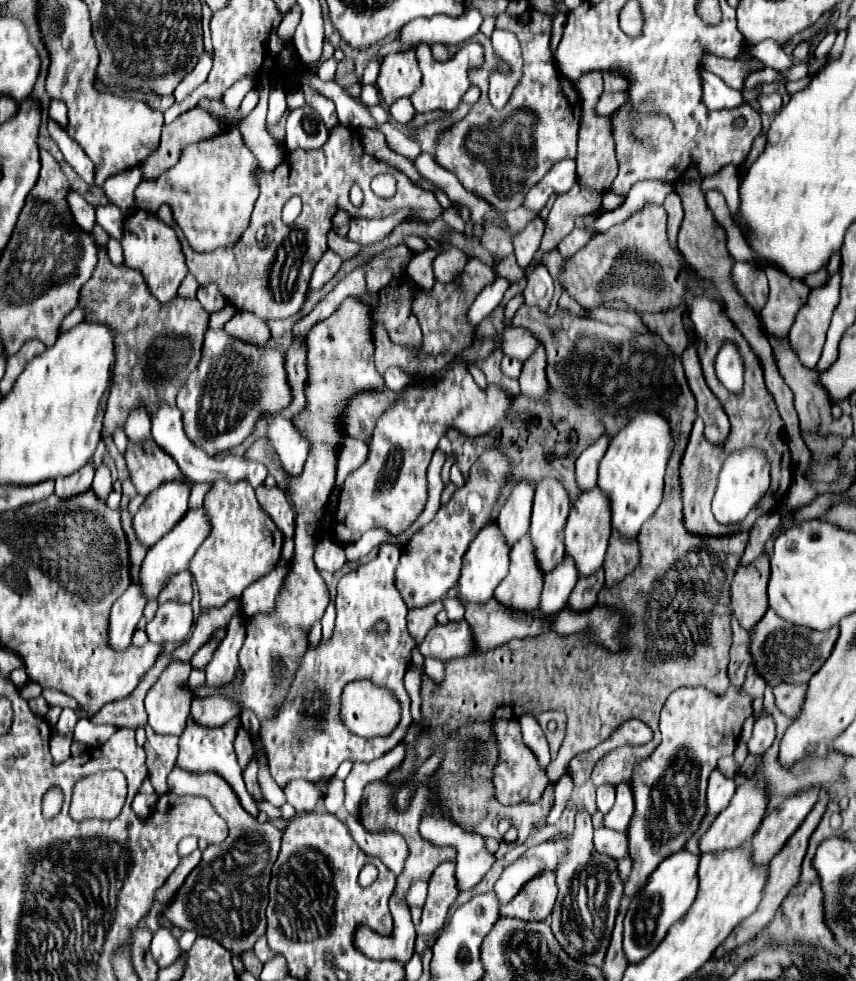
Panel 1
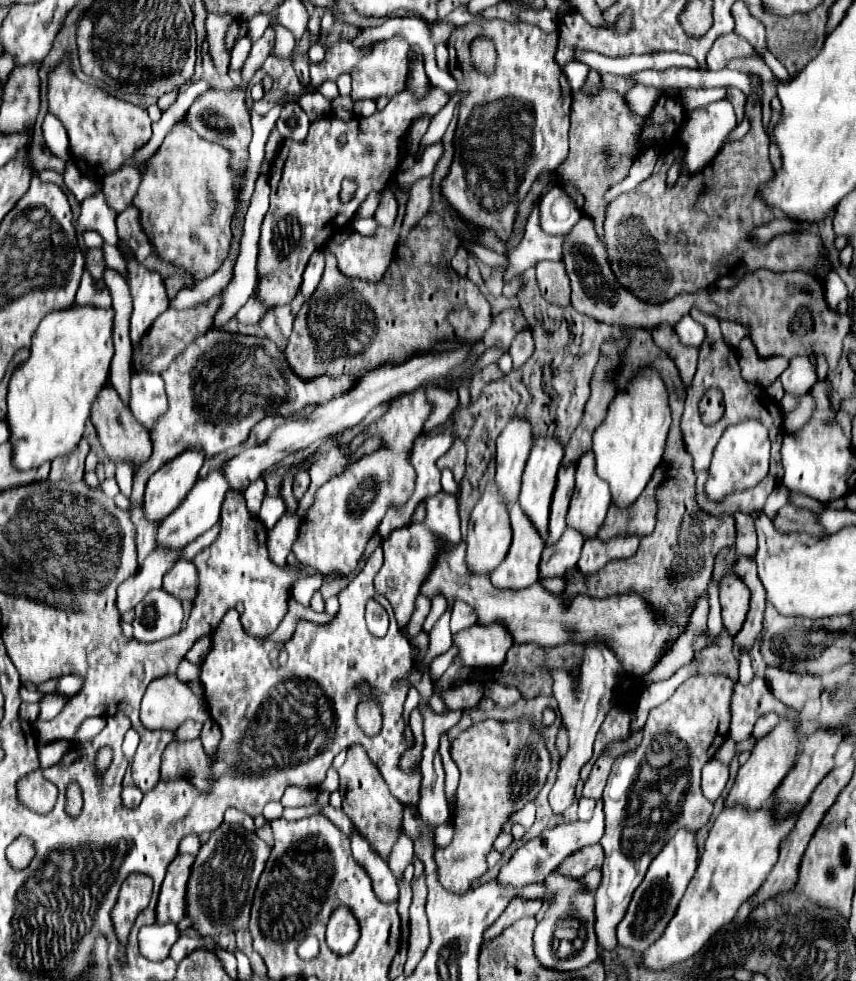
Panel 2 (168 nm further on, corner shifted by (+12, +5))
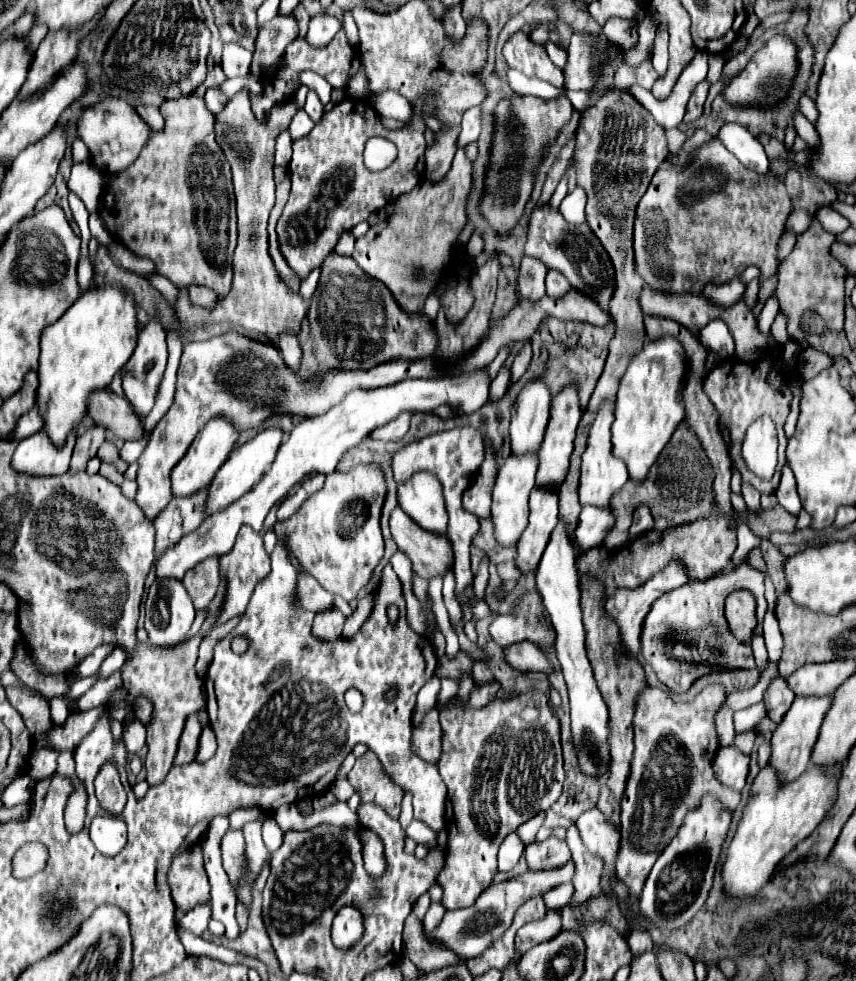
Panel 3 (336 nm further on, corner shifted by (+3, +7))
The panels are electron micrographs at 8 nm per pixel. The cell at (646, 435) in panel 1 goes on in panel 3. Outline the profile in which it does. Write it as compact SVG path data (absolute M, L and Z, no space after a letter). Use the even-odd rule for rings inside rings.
M662 336L656 342L650 342L638 352L624 378L620 380L620 390L616 398L614 424L612 424L612 454L624 460L630 480L642 484L658 460L664 446L670 442L676 426L684 420L684 402L680 396L684 376L686 376L686 358L680 342L672 336Z

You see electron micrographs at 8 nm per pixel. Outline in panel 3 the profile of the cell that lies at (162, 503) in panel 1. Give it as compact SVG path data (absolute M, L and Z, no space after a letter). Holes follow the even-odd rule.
M216 418L210 420L196 436L196 440L192 442L192 446L188 448L188 452L184 454L184 458L172 468L172 496L192 496L198 490L204 490L210 486L216 470L226 462L234 442L236 442L238 434L232 428L232 424L228 424L224 418Z

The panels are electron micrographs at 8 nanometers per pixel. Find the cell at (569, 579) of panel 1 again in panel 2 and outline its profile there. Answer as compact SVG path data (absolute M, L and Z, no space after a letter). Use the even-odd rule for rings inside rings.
M567 528L563 538L555 546L543 550L543 558L541 558L541 566L539 566L541 576L543 578L563 576L569 568L577 566L583 544L585 544L583 534Z

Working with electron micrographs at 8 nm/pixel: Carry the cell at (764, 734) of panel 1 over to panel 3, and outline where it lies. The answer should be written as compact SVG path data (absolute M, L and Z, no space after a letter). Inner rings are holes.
M780 678L772 680L770 688L764 692L764 700L768 704L768 718L778 724L782 720L782 716L788 712L788 708L792 706L794 698L796 698L794 692L788 688L788 684L784 680L780 680Z

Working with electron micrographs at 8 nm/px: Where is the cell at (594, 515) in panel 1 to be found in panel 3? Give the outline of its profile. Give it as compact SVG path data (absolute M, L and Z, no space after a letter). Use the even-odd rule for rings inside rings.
M604 402L598 410L596 420L592 422L590 436L588 436L588 446L586 452L582 454L582 472L580 472L580 506L598 506L598 508L608 508L612 496L616 490L620 490L628 482L628 470L626 464L618 458L612 456L612 444L610 444L610 426L612 426L612 412L614 406Z

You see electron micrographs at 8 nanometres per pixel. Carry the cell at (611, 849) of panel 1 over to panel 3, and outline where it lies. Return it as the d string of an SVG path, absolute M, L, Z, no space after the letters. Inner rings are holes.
M570 860L568 864L560 866L560 868L554 868L554 870L540 870L540 872L524 872L520 876L514 876L506 882L500 882L500 884L490 884L480 896L478 896L478 902L474 906L468 906L468 908L460 908L460 910L452 910L452 912L446 912L444 914L444 920L440 922L440 928L436 928L434 934L430 934L430 938L434 942L442 942L446 944L454 954L456 952L464 952L464 956L472 958L472 956L478 956L480 952L484 952L484 948L490 944L490 940L496 940L500 938L512 924L512 918L514 918L514 912L520 904L524 904L524 900L530 900L558 884L564 884L564 882L572 882L576 874L576 864Z

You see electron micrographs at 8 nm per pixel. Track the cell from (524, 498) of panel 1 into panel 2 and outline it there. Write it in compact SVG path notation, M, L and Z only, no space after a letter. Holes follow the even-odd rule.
M513 418L497 438L497 474L495 482L511 504L519 498L521 474L533 446L531 424L525 418Z

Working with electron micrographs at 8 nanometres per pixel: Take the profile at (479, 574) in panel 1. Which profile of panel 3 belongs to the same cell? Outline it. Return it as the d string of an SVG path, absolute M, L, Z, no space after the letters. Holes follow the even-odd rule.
M528 452L522 456L510 454L504 466L498 470L494 490L492 490L492 524L494 524L496 542L502 548L516 546L520 534L528 524L528 496L530 496L530 490L534 488L536 468L538 468L538 456L536 452Z

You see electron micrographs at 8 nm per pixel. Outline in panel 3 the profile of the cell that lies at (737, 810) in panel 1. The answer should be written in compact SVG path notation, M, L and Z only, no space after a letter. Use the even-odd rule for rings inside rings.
M824 696L824 698L796 698L794 704L790 706L790 710L784 714L782 722L776 726L772 740L770 740L772 754L770 754L768 766L772 766L776 770L776 774L782 782L796 780L808 768L812 746L818 738L818 730L820 730L820 724L824 720L828 706L830 706L828 696Z

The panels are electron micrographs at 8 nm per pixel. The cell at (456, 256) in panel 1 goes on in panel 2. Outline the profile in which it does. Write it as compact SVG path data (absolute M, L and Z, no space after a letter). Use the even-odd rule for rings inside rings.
M459 248L455 258L453 258L453 270L459 274L459 276L465 276L467 274L467 250L465 248Z

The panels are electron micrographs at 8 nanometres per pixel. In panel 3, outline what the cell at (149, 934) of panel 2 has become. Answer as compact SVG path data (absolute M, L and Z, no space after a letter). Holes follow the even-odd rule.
M210 902L208 904L202 904L198 908L192 908L184 914L184 918L178 922L178 926L182 930L188 930L196 936L202 936L206 932L206 926L208 926L208 918L210 918L212 910L210 910Z

